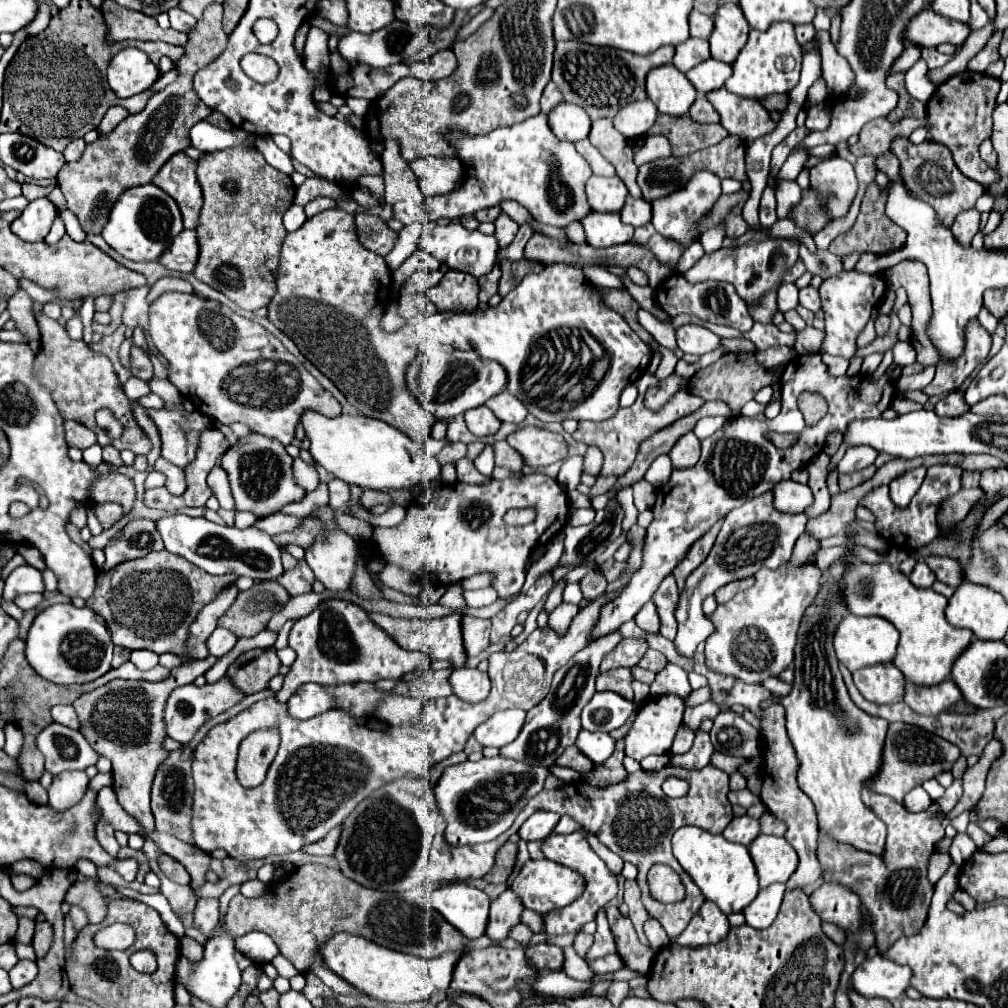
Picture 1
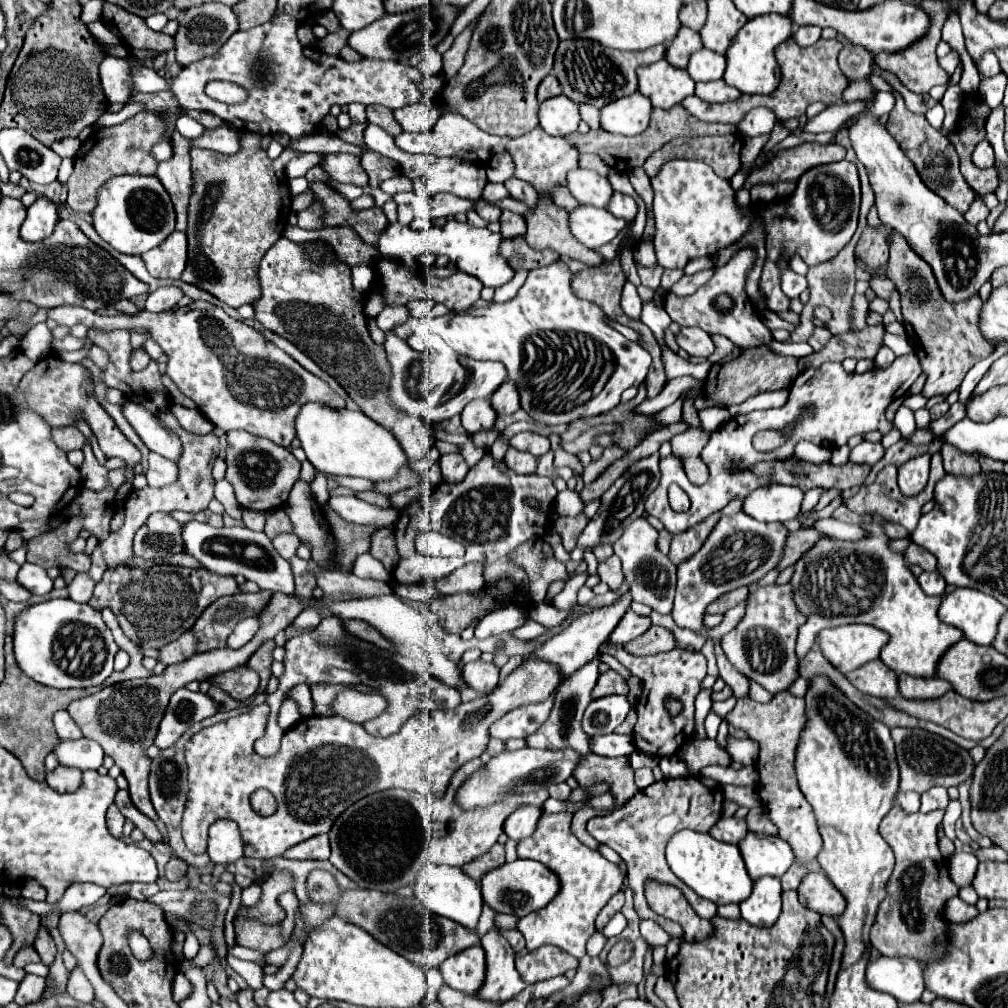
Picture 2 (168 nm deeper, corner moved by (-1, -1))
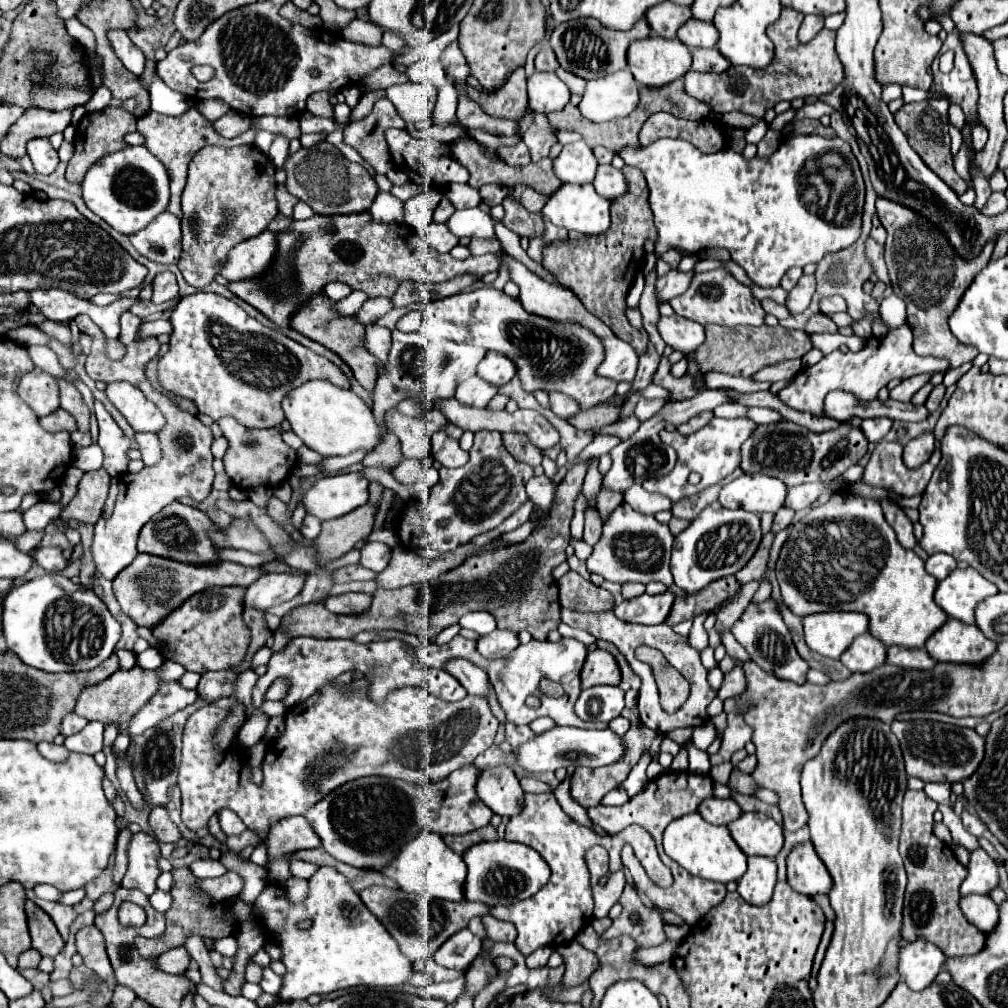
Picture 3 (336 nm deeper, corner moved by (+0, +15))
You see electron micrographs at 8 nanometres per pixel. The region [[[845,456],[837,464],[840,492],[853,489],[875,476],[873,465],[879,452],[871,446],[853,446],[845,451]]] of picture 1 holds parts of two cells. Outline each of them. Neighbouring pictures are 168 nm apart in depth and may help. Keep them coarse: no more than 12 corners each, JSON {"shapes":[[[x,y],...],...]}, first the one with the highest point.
{"shapes":[[[871,446],[846,449],[836,467],[839,474],[873,465],[879,452]],[[875,465],[854,473],[840,474],[840,492],[853,489],[873,478]]]}

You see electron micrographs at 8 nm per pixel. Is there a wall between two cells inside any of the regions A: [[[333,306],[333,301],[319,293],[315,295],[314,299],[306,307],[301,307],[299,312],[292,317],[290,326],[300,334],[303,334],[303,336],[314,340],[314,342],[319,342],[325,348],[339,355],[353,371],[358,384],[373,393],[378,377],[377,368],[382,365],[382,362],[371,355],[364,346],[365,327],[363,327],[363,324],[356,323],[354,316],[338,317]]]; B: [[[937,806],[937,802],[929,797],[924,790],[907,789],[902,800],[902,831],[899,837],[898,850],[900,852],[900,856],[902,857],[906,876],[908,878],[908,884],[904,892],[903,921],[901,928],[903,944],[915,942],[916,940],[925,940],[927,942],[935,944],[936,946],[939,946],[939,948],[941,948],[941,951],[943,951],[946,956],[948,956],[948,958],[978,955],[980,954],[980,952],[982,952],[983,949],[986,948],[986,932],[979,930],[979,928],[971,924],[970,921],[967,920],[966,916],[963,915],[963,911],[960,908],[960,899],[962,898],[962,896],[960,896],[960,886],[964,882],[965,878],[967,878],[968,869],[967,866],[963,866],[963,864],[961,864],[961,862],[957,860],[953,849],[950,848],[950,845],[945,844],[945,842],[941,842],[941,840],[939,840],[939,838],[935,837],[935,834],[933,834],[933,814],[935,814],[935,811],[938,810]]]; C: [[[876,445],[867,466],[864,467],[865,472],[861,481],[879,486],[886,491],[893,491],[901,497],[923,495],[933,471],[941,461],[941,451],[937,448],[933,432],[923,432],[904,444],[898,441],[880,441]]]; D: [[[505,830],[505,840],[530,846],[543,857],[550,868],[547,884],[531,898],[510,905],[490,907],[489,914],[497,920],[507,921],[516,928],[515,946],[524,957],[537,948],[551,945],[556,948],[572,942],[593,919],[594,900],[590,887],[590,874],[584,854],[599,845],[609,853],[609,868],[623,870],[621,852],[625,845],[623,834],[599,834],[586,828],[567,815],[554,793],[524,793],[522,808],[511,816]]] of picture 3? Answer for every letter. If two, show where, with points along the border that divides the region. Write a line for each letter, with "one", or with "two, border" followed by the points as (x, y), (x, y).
A: one
B: one
C: two, border (903, 444), (902, 460), (910, 467), (916, 467), (923, 463), (936, 447)
D: one

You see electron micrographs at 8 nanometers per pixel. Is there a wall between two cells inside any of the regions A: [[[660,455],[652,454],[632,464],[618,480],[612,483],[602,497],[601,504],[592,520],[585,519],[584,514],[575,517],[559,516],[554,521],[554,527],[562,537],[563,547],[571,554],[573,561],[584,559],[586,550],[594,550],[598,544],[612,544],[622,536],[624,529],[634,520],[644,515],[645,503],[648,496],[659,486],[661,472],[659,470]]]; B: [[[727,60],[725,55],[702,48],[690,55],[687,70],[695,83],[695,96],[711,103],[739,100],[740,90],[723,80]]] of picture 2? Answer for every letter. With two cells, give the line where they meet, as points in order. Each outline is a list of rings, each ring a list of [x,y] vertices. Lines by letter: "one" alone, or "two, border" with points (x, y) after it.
A: two, border (588, 520), (576, 537), (570, 553)
B: two, border (722, 79), (708, 81), (695, 83)

